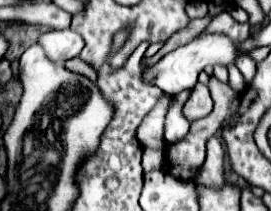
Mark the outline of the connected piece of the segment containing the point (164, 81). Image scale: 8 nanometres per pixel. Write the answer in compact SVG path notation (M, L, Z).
M213 32L213 34L203 34L203 36L197 36L195 40L191 40L189 44L185 46L179 46L175 48L173 52L165 54L157 64L149 66L143 70L143 80L145 82L151 82L155 84L157 88L161 88L165 94L179 94L181 90L191 90L195 84L197 84L197 76L199 72L211 64L223 64L223 66L229 66L235 62L235 48L233 48L233 40L227 36L227 34L219 34L219 32Z

